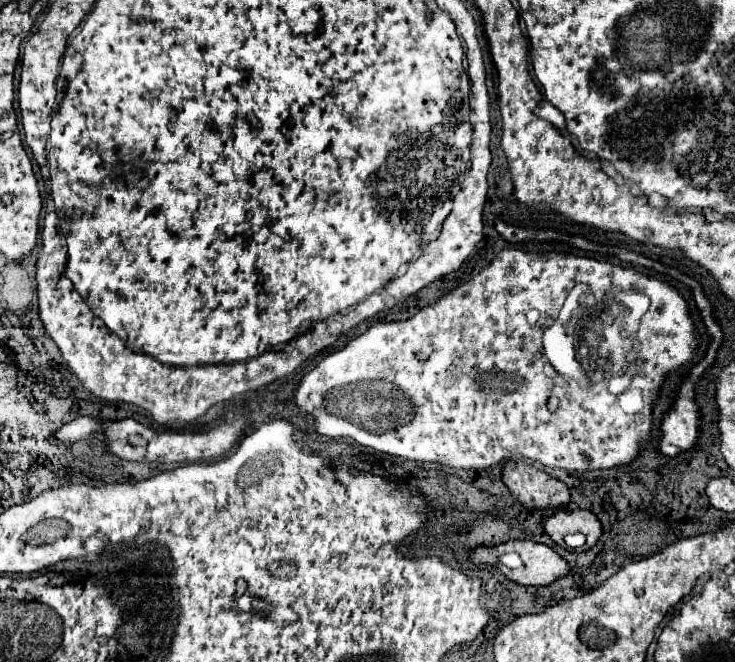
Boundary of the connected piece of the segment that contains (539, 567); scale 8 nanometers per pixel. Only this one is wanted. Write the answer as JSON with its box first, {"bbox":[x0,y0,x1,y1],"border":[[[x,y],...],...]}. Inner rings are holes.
{"bbox":[471,539,571,585],"border":[[[517,539],[517,541],[507,541],[503,545],[497,545],[497,547],[479,547],[473,551],[471,559],[475,563],[487,563],[487,565],[495,565],[501,569],[501,573],[505,573],[507,579],[515,581],[515,583],[521,583],[521,585],[551,585],[553,581],[569,575],[571,571],[571,565],[557,553],[553,551],[551,547],[543,545],[543,543],[535,543],[531,539]],[[517,557],[517,559],[515,559]],[[507,561],[513,561],[513,565],[517,567],[509,567]]]}

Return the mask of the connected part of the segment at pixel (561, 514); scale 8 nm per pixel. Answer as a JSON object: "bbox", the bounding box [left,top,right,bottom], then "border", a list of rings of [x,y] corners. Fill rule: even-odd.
{"bbox":[543,509,603,553],"border":[[[561,509],[561,511],[557,511],[555,515],[551,515],[549,519],[545,519],[543,525],[545,525],[545,531],[551,535],[551,539],[553,539],[559,547],[565,547],[565,549],[571,549],[571,551],[577,551],[577,553],[595,547],[595,545],[599,543],[601,535],[603,535],[603,525],[601,525],[599,517],[597,517],[595,513],[591,513],[591,511],[587,511],[587,509]],[[573,533],[583,533],[583,535],[587,537],[587,541],[585,541],[583,547],[575,547],[575,549],[573,549],[573,547],[569,547],[569,545],[565,543],[565,537],[567,537],[567,535],[573,535]]]}

